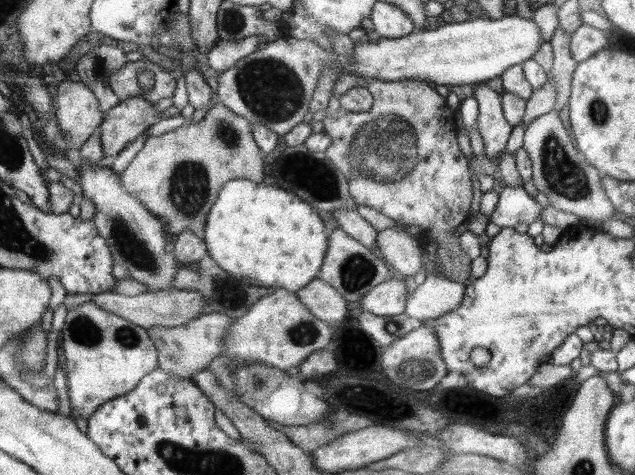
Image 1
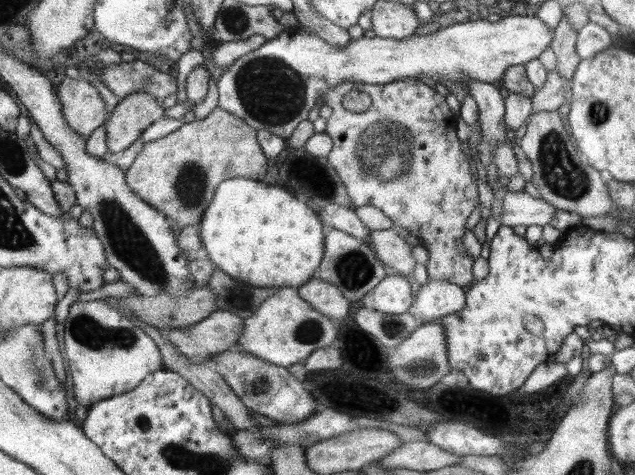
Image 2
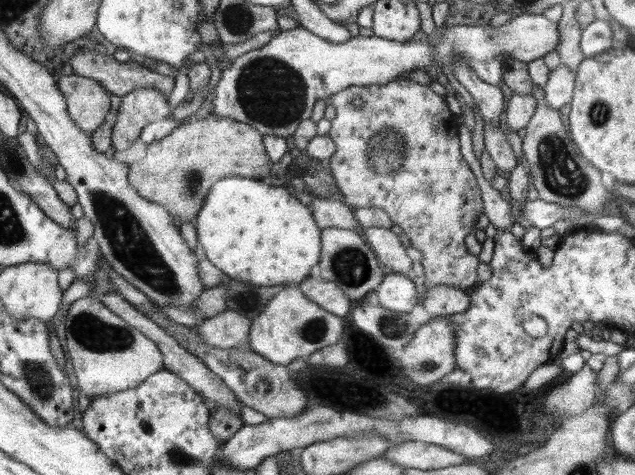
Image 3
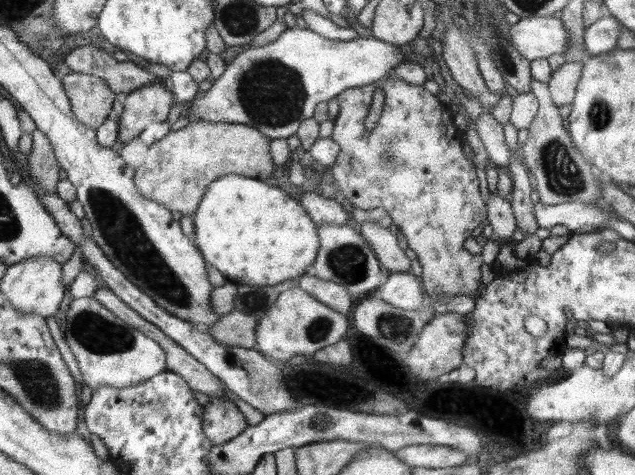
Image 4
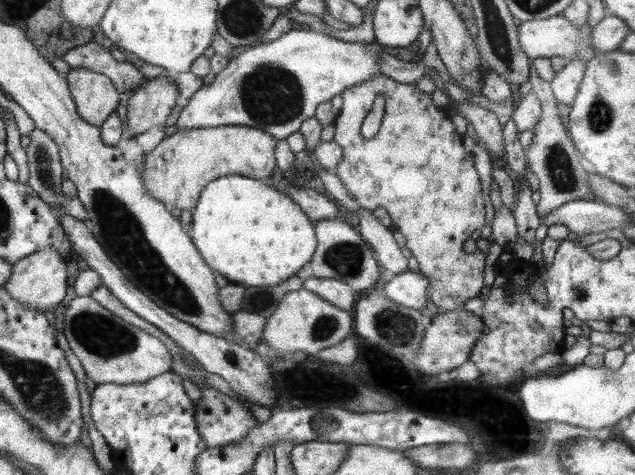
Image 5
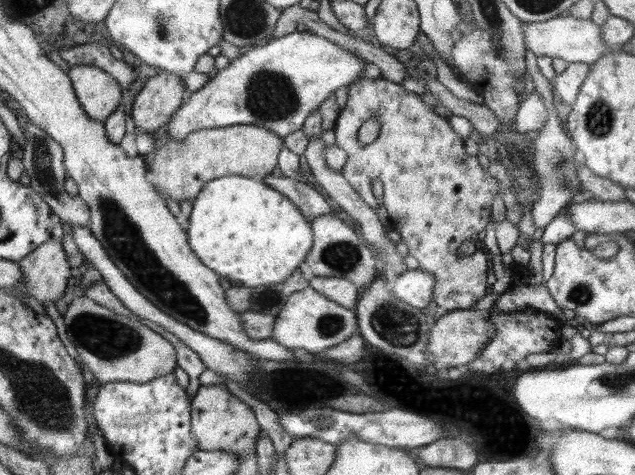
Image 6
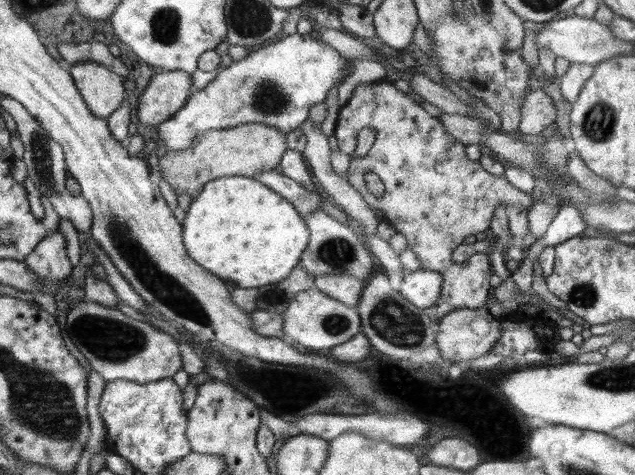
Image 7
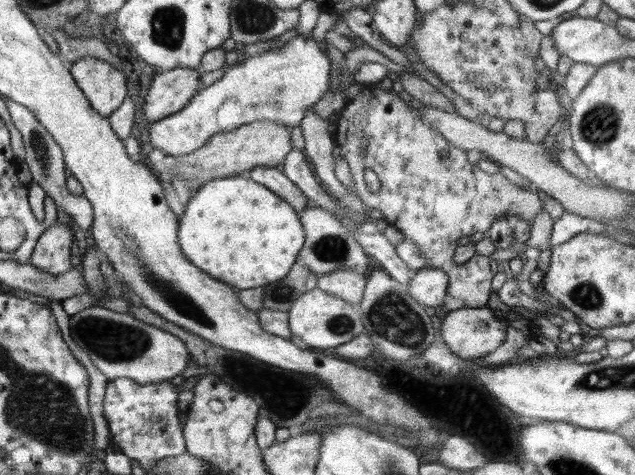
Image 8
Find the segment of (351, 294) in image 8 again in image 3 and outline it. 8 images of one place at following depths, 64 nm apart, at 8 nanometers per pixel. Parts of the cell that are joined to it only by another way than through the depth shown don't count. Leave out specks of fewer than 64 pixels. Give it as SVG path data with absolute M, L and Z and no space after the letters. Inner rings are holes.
M308 276L298 284L298 288L308 300L312 300L330 314L336 314L337 317L344 319L350 312L351 300L334 281Z

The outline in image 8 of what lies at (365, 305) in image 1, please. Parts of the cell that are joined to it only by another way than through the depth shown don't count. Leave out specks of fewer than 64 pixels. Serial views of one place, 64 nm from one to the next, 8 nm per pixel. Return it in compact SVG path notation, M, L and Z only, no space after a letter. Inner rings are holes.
M427 267L412 273L410 283L406 286L408 294L431 312L441 306L446 295L446 287L448 287L446 274Z

